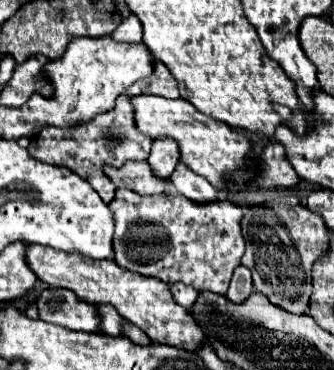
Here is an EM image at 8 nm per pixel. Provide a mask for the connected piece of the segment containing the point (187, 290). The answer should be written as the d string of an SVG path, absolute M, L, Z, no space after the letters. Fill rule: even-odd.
M173 283L173 285L169 285L171 287L171 291L173 291L173 297L175 297L175 301L179 303L179 305L183 305L183 307L193 307L193 303L197 301L197 295L199 295L199 291L197 289L193 289L193 287L189 287L189 285L183 285L183 283Z

